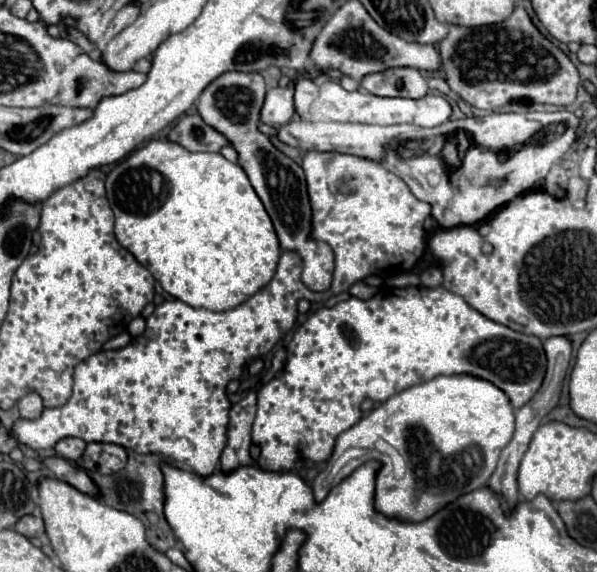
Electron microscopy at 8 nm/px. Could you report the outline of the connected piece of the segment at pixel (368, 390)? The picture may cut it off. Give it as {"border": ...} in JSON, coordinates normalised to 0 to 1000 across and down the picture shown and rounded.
{"border":[[[647,502],[620,523],[586,519],[559,537],[533,537],[499,572],[482,600],[476,652],[432,684],[432,722],[422,747],[422,774],[436,781],[429,809],[449,823],[486,823],[546,806],[559,788],[563,764],[603,736],[603,705],[610,698],[640,705],[680,677],[697,673],[697,666],[767,652],[787,652],[824,666],[851,691],[861,715],[868,715],[881,708],[908,673],[915,652],[908,596],[891,586],[854,582],[844,568],[831,572],[827,561],[791,540],[771,516],[760,516],[744,502]]]}

